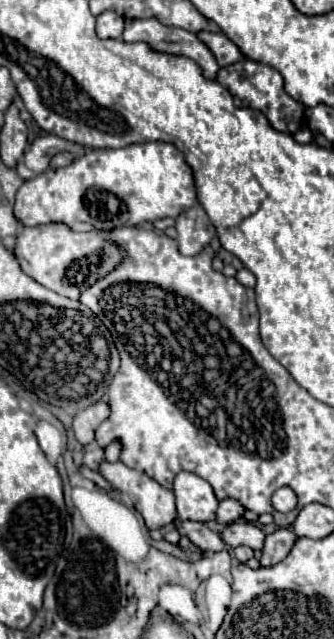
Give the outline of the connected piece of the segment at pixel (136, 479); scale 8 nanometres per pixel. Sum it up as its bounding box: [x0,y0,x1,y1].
[99,461,177,531]

